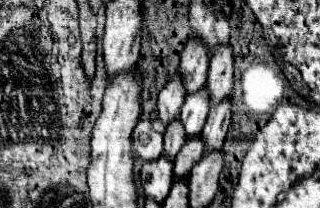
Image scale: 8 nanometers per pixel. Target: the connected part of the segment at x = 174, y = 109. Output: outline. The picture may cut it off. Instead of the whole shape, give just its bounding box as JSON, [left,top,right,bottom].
[157,79,185,125]

